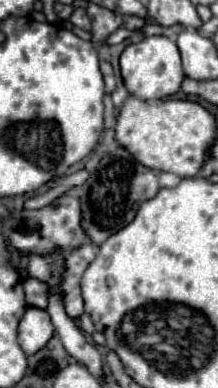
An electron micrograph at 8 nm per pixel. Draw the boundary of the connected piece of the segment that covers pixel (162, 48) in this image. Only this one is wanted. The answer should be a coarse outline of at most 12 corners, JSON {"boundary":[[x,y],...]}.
{"boundary":[[160,35],[128,45],[120,71],[130,95],[178,93],[178,45]]}

